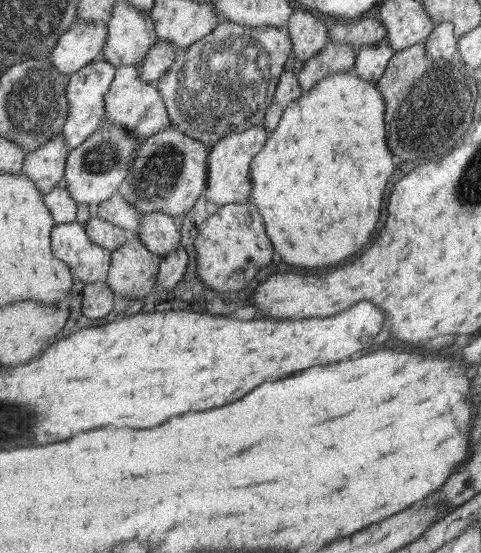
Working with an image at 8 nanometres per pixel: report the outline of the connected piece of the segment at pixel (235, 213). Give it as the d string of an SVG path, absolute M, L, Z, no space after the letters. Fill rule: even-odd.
M247 201L224 205L215 209L203 223L199 236L194 240L197 275L213 291L241 291L267 267L273 259L273 245L265 233L263 217L255 203Z

